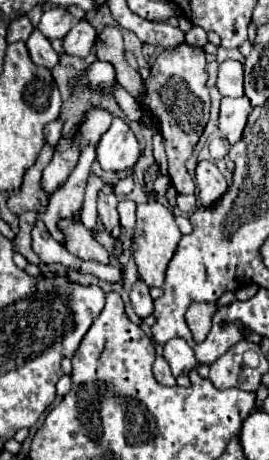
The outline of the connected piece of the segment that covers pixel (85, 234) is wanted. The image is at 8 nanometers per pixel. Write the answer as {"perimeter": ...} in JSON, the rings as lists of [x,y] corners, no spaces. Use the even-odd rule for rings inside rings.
{"perimeter":[[[82,210],[74,212],[74,216],[70,216],[70,218],[58,220],[58,230],[66,238],[64,248],[82,260],[94,260],[100,264],[108,264],[106,248],[102,244],[98,244],[92,230],[82,224],[80,214],[82,214]]]}

